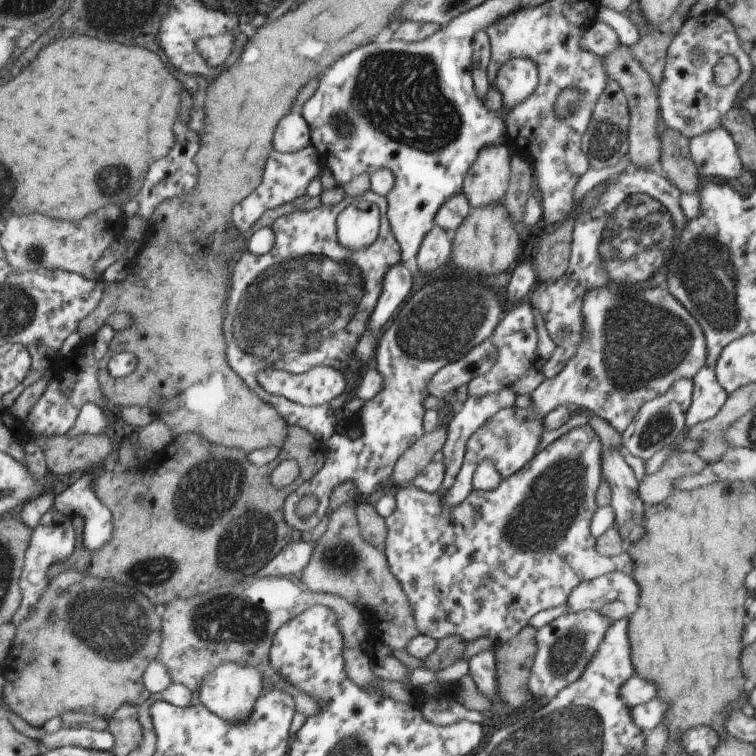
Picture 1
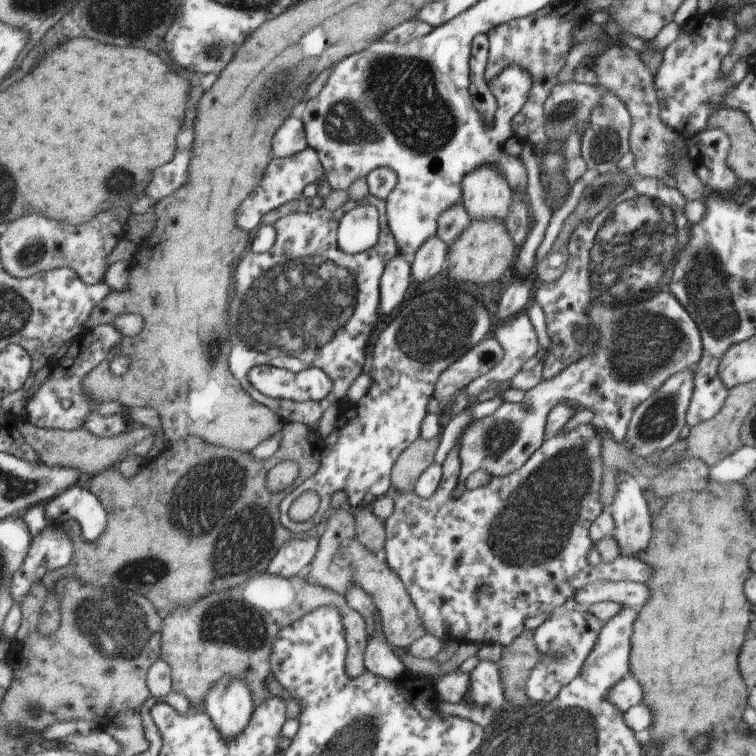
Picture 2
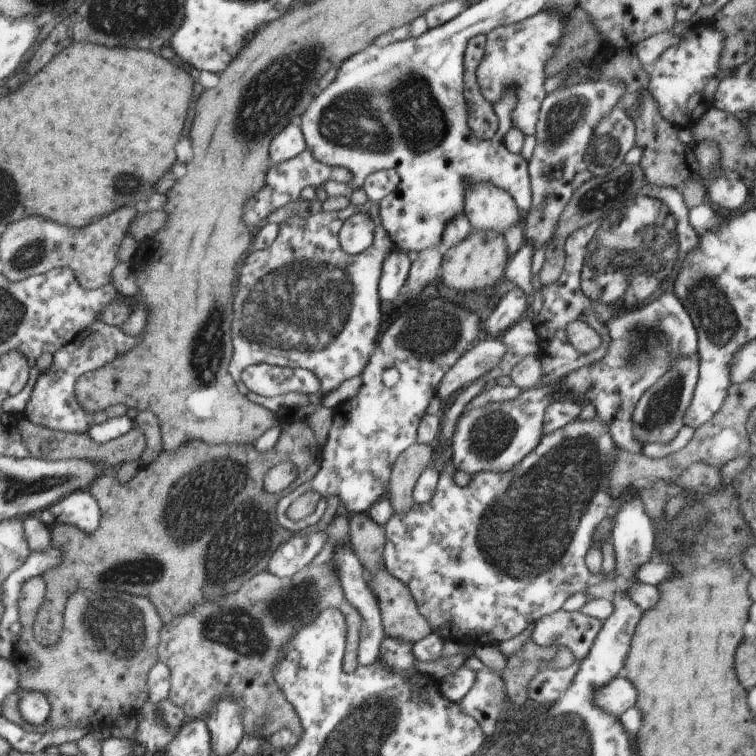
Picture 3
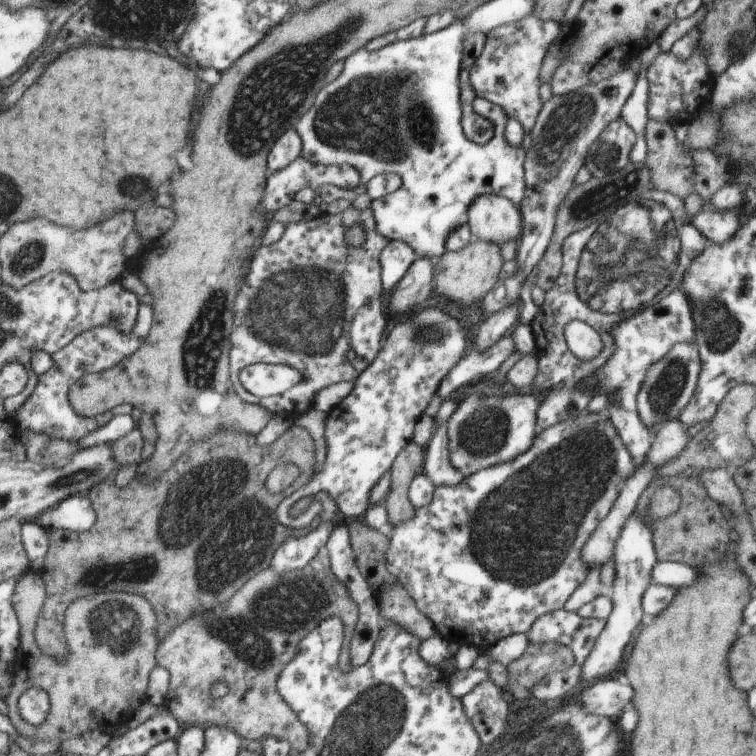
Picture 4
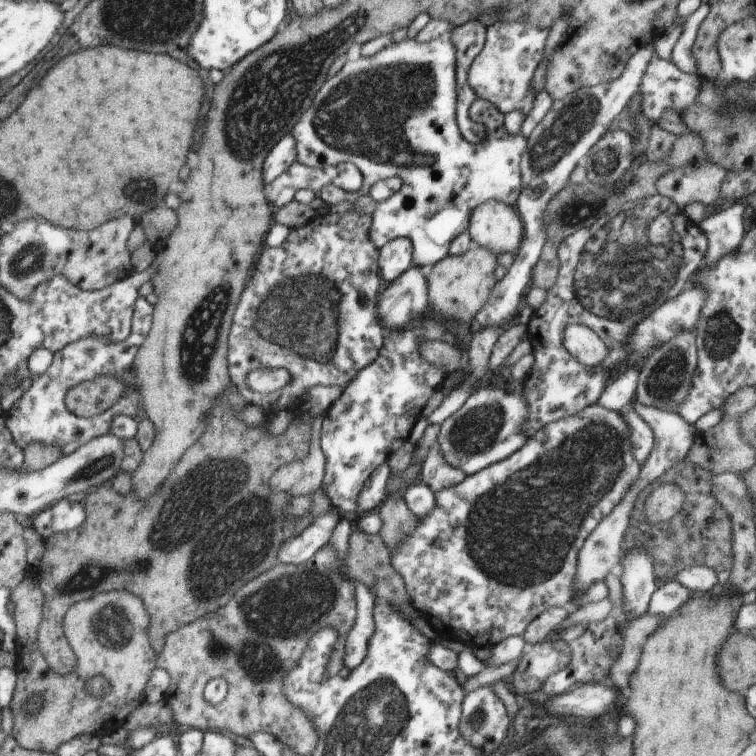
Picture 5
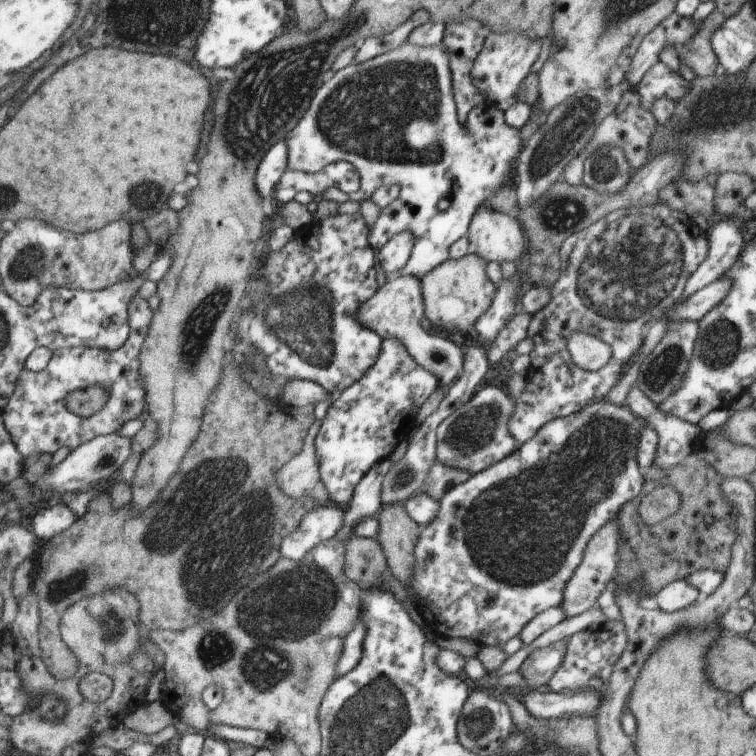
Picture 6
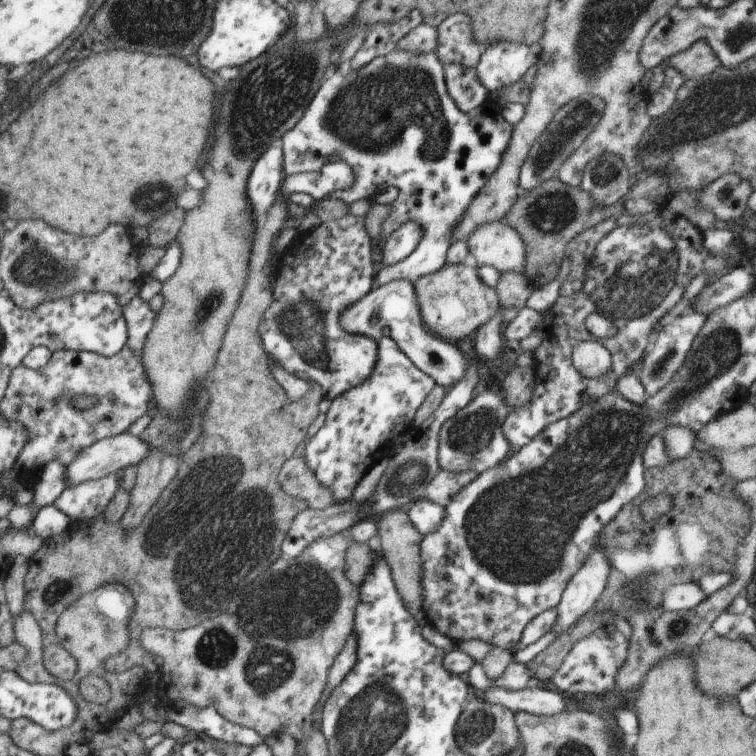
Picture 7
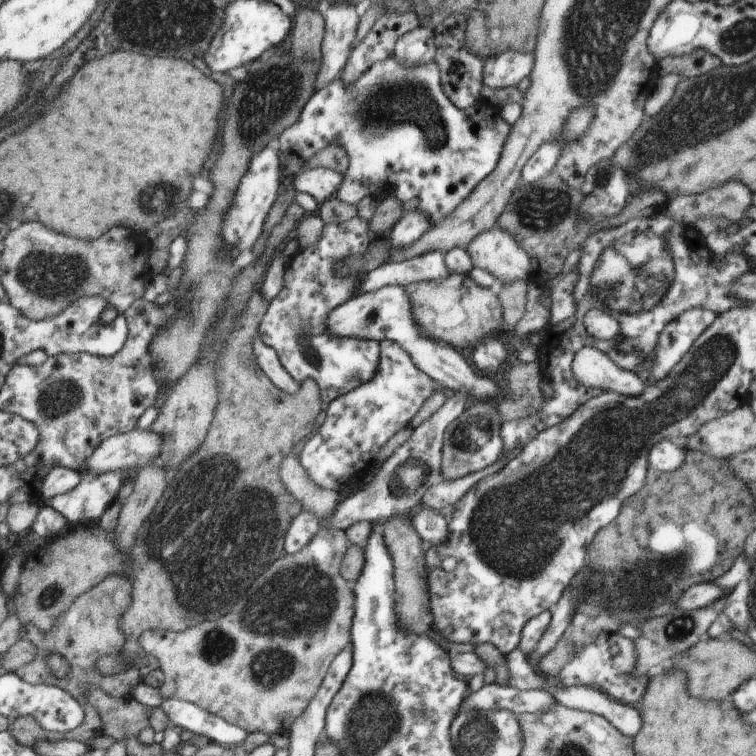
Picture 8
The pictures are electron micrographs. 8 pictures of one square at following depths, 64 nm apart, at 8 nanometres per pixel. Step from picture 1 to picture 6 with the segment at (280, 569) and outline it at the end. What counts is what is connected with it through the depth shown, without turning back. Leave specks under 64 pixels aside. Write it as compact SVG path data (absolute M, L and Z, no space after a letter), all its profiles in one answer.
M336 504L310 509L302 516L298 526L281 542L281 556L300 561L318 543L336 536L343 527L346 509Z

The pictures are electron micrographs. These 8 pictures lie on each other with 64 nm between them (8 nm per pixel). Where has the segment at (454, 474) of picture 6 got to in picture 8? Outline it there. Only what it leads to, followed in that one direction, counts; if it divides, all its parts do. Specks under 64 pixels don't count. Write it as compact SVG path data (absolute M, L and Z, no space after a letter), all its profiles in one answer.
M524 446L514 448L510 454L506 454L506 458L499 458L496 462L488 466L488 468L484 468L484 470L472 472L472 474L455 481L442 480L440 483L432 485L424 493L419 506L439 511L440 508L448 506L448 504L458 502L477 482L486 476L499 471L500 468L503 468L509 462L509 460L518 456L523 449Z

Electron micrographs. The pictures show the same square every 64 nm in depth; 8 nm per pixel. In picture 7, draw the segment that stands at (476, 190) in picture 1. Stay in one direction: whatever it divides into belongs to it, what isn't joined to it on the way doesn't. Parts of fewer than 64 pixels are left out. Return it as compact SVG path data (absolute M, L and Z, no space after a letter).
M502 221L478 227L467 240L471 261L478 267L494 266L502 275L524 275L525 234Z

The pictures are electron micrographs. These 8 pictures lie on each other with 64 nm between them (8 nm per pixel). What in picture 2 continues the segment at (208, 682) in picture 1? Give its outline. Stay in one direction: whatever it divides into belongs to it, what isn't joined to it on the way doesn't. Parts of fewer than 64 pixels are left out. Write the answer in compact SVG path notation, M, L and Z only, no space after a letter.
M223 677L205 698L204 712L224 741L236 738L250 722L254 706L249 683L239 677Z

